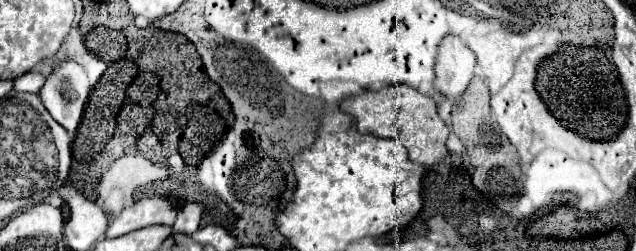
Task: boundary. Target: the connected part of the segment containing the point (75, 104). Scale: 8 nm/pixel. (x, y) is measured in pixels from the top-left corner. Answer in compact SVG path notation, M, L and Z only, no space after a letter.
M92 55L88 71L76 61L66 61L66 63L58 65L58 71L54 75L48 75L48 79L40 91L40 99L42 99L44 107L48 109L48 113L54 117L54 121L58 121L68 131L70 137L76 137L82 113L84 113L84 105L88 101L88 93L92 91L92 87L96 85L96 81L102 77L104 71L106 71L106 63L102 59L98 59L96 55Z

